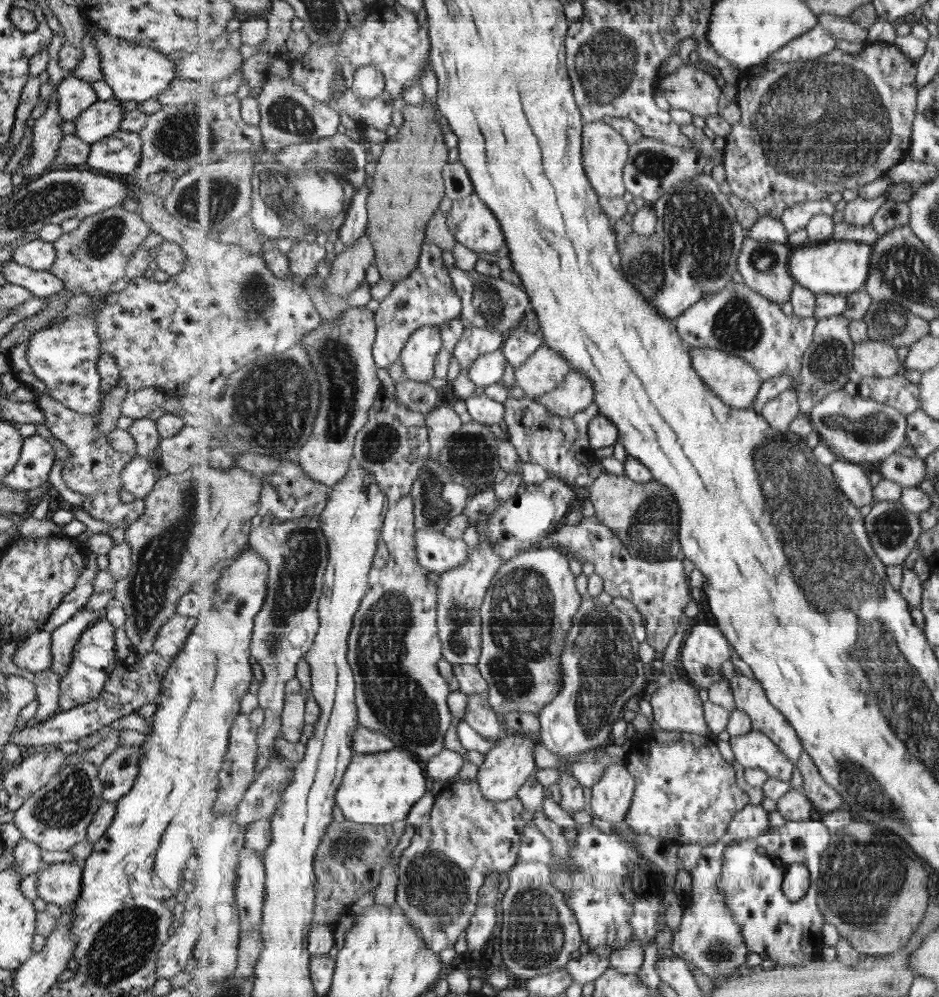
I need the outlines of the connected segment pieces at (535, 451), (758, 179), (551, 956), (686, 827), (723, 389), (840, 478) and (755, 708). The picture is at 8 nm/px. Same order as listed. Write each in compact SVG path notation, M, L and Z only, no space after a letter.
M527 396L520 399L508 397L504 405L506 413L503 427L523 462L544 466L553 477L567 484L587 487L592 482L589 470L599 455L591 446L589 427L593 418L600 415L597 403L594 402L589 408L566 417L550 413L539 400Z
M885 42L865 43L855 54L848 54L838 48L829 55L810 61L783 62L771 59L761 65L755 65L742 71L737 82L735 102L743 108L744 117L737 124L732 125L732 133L726 139L724 153L724 170L726 182L732 194L751 202L761 217L782 219L787 208L801 204L801 202L825 200L833 193L842 193L845 189L857 191L862 186L881 178L894 166L901 163L910 152L914 133L914 120L918 114L918 65L915 59L902 51L897 44Z
M518 861L517 866L508 873L509 888L501 898L502 902L502 930L500 934L500 952L506 968L521 980L528 981L537 976L561 971L571 960L575 951L584 951L585 940L578 920L565 896L554 885L554 873L550 866L541 862Z
M681 732L681 739L671 746L659 746L652 741L639 752L628 752L626 762L637 781L634 803L625 822L626 829L634 834L666 836L681 844L702 844L708 847L726 834L734 816L749 805L749 796L739 786L733 764L721 756L721 750L713 737L709 739L703 735Z
M690 347L689 349L694 369L702 377L704 383L713 392L718 393L721 400L735 408L755 408L754 400L757 398L758 392L762 390L764 380L753 364L740 356L733 356L731 353L711 347Z
M839 458L831 465L831 471L835 474L838 485L855 506L861 508L867 504L875 504L874 487L869 482L868 467Z
M735 669L735 676L730 679L730 686L734 691L734 698L736 701L736 709L745 711L752 720L752 728L754 731L759 731L765 736L769 736L771 740L778 745L778 747L792 760L792 763L797 766L800 756L804 751L804 746L799 739L795 728L791 727L790 721L787 717L779 711L768 700L766 690L761 685L758 679L743 676L740 671Z

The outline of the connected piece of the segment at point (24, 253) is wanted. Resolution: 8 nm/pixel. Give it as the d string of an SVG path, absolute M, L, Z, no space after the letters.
M35 239L13 248L11 261L31 270L48 271L55 262L55 252L51 243Z

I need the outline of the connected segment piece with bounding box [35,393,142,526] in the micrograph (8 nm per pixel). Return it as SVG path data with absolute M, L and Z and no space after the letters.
M41 393L35 403L42 410L47 430L65 445L70 454L62 462L61 479L71 492L83 496L79 507L93 520L106 522L108 526L132 523L142 513L141 504L135 501L125 503L118 499L118 490L122 488L119 473L131 457L127 453L113 450L107 437L99 432L96 427L99 412L86 415L72 411L45 393Z

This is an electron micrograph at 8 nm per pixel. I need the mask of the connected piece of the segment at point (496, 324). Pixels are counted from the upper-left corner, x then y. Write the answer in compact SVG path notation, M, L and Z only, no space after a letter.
M456 266L450 269L450 274L456 291L462 296L462 318L475 327L501 332L504 336L520 327L523 314L531 307L531 299L523 286L513 285L500 278L485 278L476 270L467 272Z

